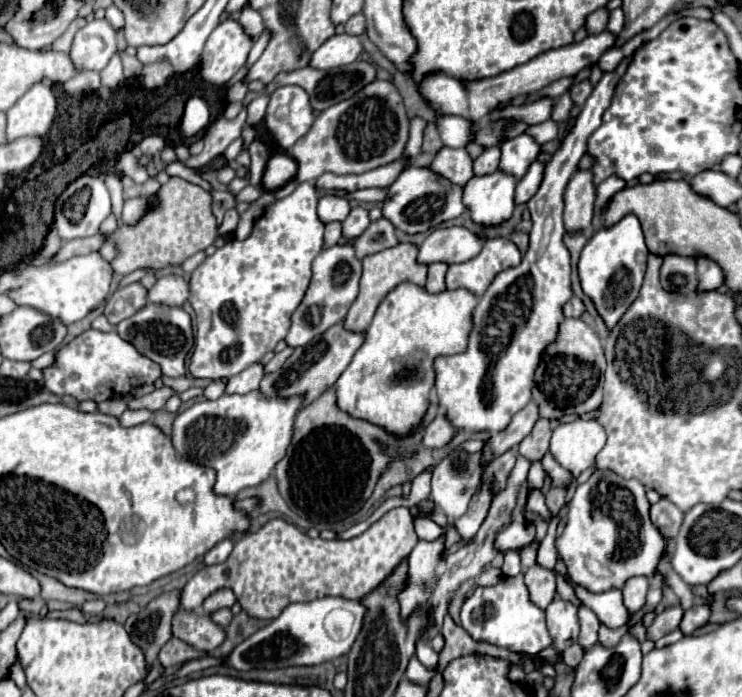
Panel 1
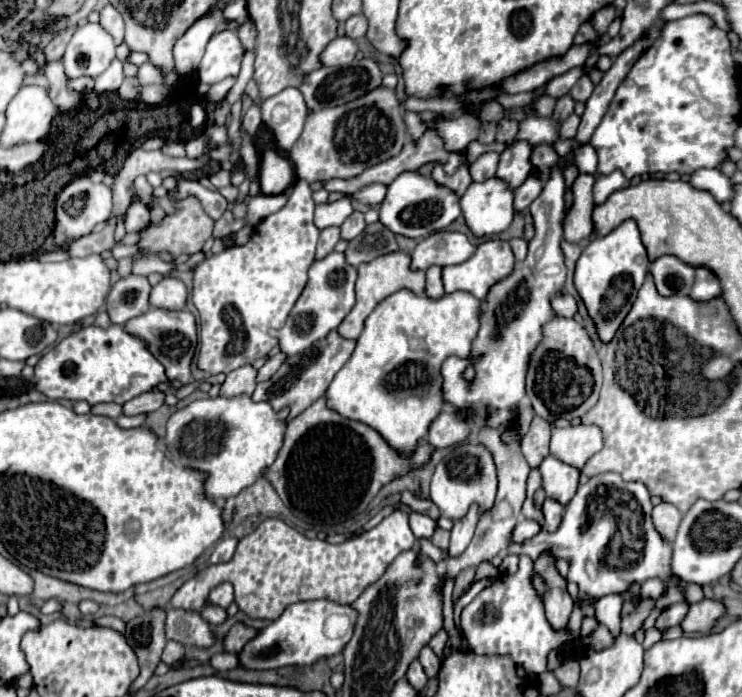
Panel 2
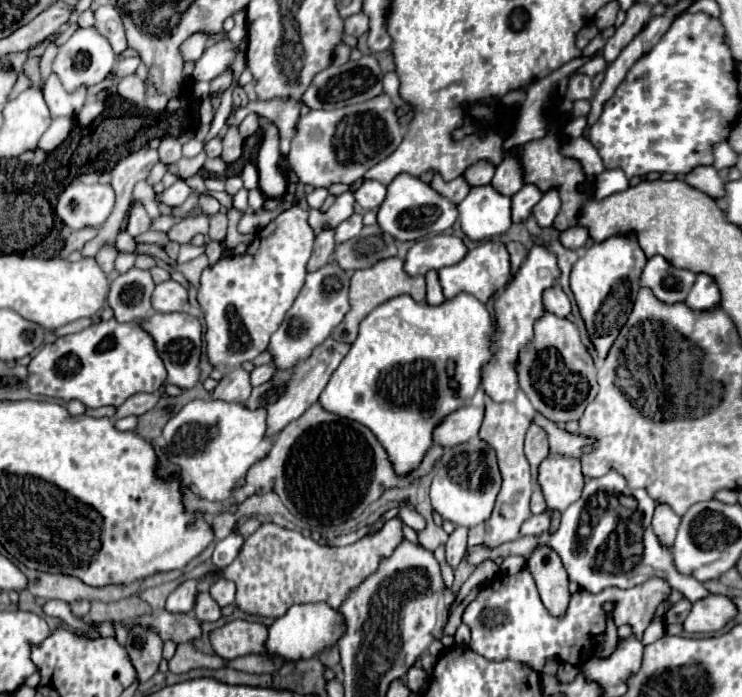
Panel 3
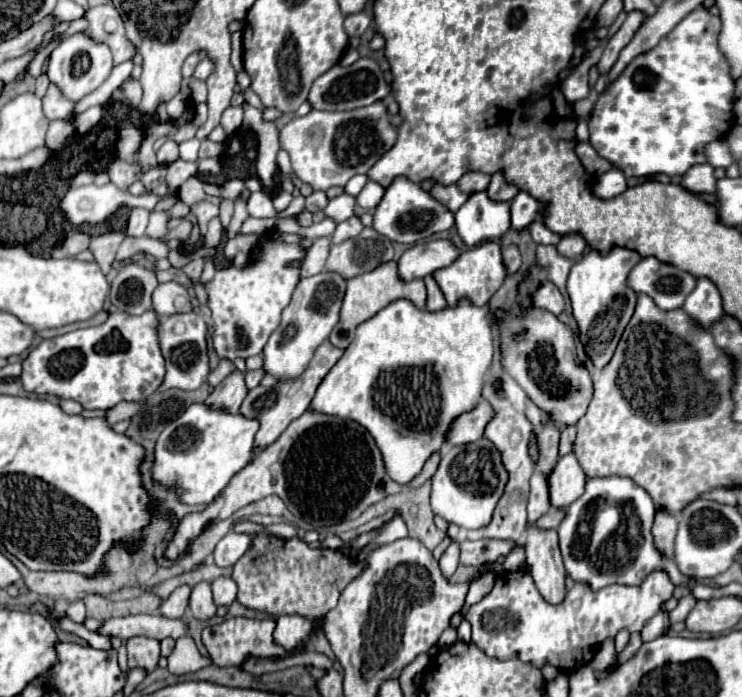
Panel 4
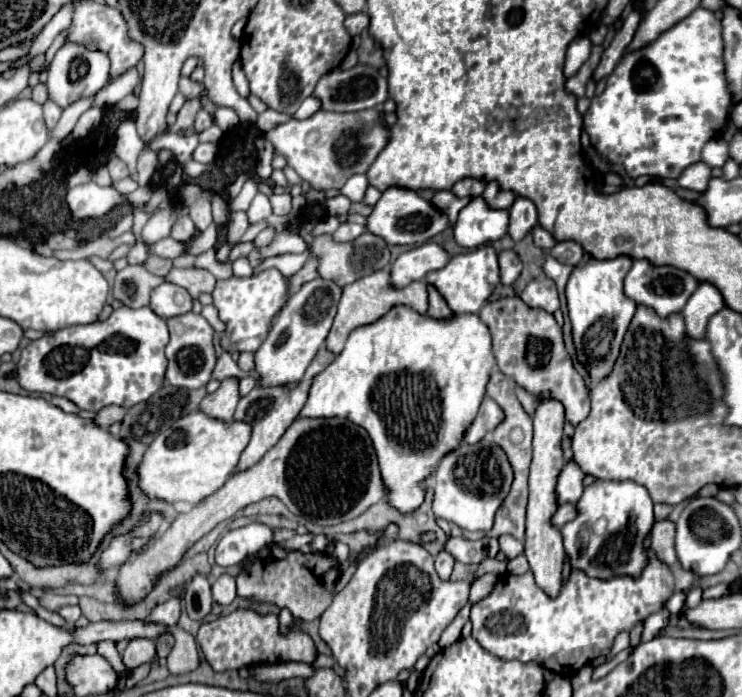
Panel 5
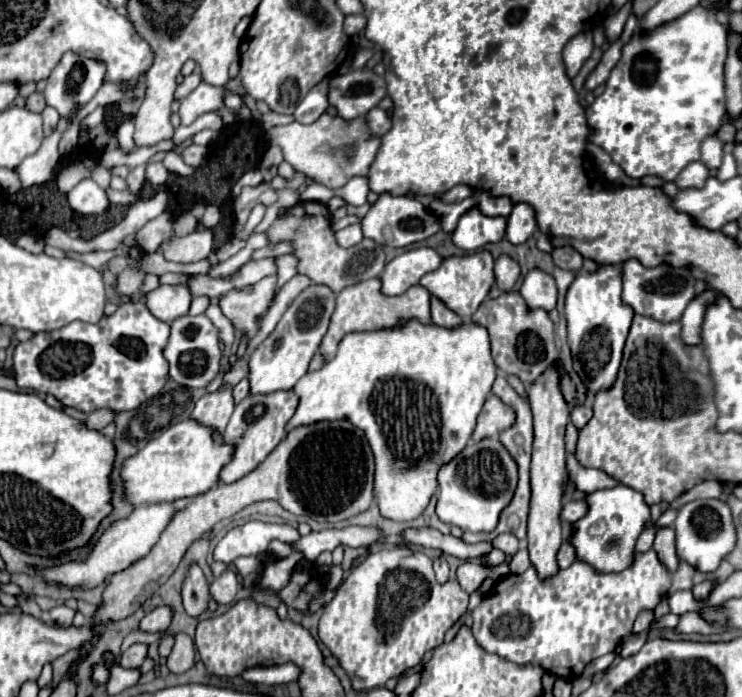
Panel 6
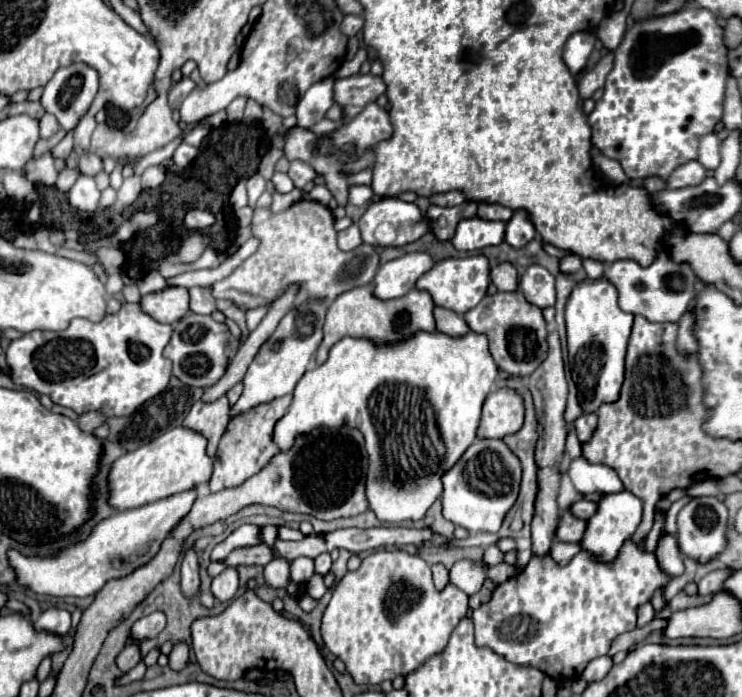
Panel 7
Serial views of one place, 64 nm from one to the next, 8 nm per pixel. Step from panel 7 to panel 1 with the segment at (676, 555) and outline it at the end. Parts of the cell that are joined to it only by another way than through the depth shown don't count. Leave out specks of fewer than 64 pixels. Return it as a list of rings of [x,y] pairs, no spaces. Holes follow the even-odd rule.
[[[660,498],[656,504],[650,506],[650,518],[664,538],[674,538],[684,520],[684,512],[680,512],[670,500]]]

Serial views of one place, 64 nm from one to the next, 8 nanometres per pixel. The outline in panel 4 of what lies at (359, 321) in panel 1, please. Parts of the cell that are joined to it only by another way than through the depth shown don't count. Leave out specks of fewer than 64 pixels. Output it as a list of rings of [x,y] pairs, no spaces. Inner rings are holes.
[[[390,260],[388,264],[380,264],[372,272],[364,272],[360,276],[354,276],[352,280],[348,280],[348,288],[346,288],[346,296],[344,296],[344,304],[342,304],[342,312],[340,312],[340,322],[332,330],[330,342],[338,348],[346,348],[352,342],[354,330],[360,322],[372,318],[378,310],[382,310],[386,304],[390,304],[392,300],[398,300],[398,298],[408,298],[418,308],[424,308],[424,304],[426,304],[426,286],[424,286],[424,280],[412,280],[412,282],[400,280],[394,260]]]

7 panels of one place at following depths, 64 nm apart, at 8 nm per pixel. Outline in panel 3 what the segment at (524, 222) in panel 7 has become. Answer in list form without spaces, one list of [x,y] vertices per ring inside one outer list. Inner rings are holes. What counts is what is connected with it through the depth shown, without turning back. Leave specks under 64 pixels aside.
[[[524,184],[514,196],[512,196],[512,220],[522,222],[530,216],[534,204],[540,200],[542,190],[536,188],[536,184]]]

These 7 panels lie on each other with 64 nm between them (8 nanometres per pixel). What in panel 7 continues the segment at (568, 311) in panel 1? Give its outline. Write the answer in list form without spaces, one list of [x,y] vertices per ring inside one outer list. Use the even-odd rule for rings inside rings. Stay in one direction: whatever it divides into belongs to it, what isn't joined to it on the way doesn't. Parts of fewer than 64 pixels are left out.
[[[534,264],[524,272],[524,276],[520,278],[520,290],[524,298],[538,308],[548,308],[556,302],[554,276],[542,266]]]

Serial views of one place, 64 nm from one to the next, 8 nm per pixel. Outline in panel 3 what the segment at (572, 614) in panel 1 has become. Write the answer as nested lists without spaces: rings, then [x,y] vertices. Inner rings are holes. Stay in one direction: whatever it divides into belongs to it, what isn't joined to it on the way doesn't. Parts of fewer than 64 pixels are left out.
[[[538,548],[530,556],[530,572],[540,590],[540,598],[552,616],[564,616],[568,610],[568,574],[560,556],[552,548]]]

